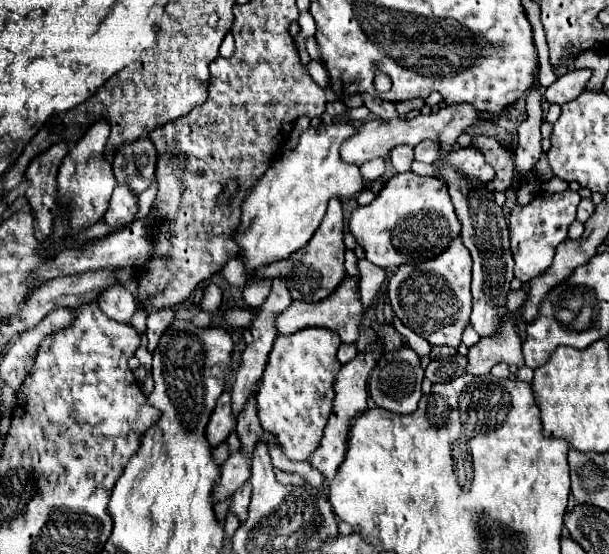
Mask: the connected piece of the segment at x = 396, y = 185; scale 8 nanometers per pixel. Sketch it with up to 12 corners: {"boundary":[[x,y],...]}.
{"boundary":[[396,174],[348,228],[380,268],[460,236],[446,182]]}

